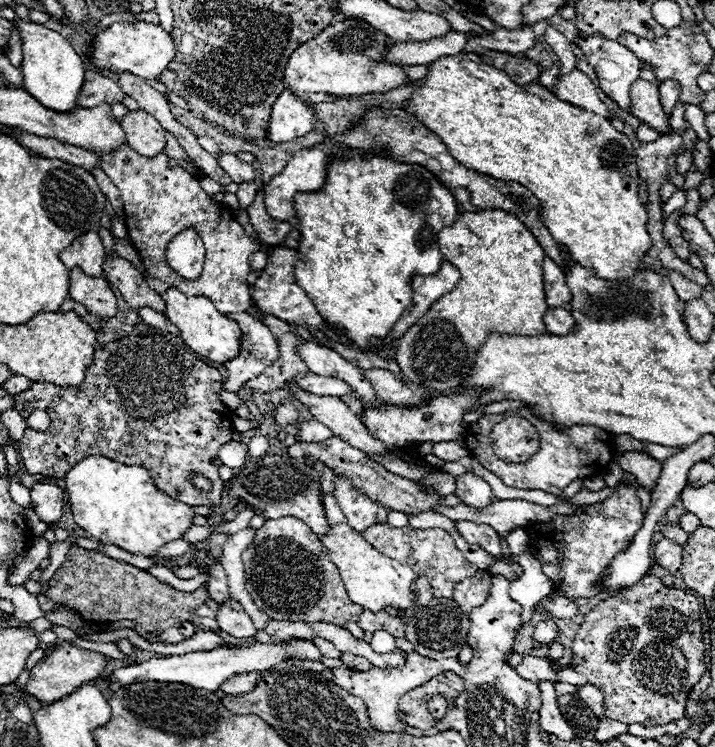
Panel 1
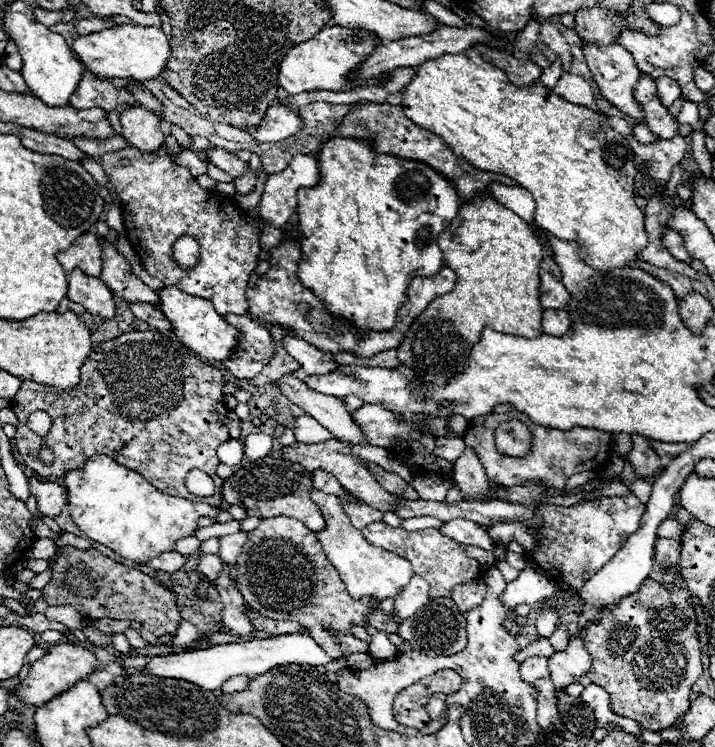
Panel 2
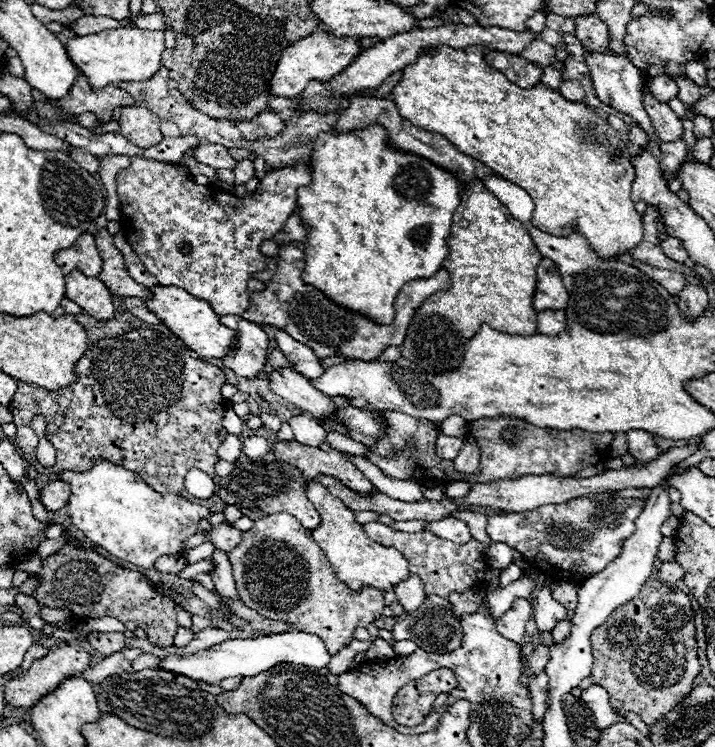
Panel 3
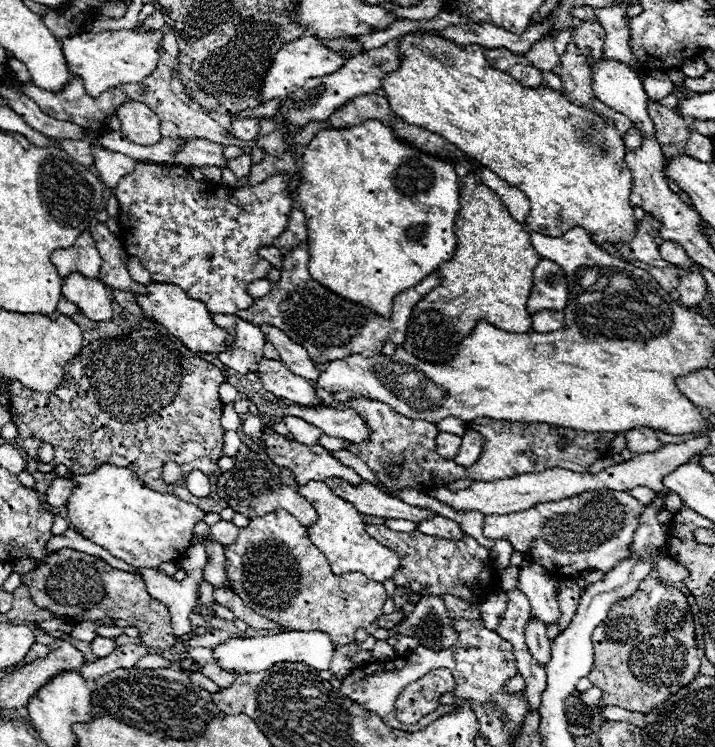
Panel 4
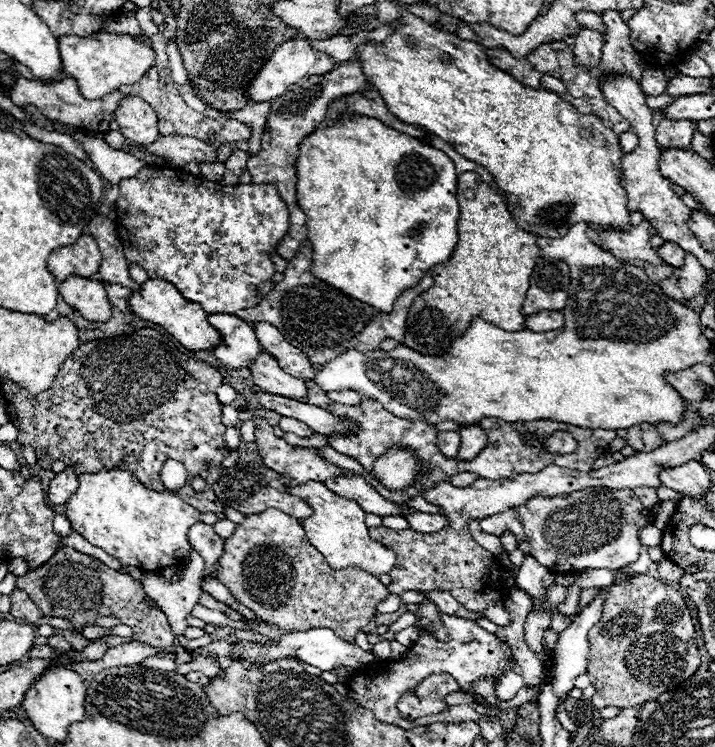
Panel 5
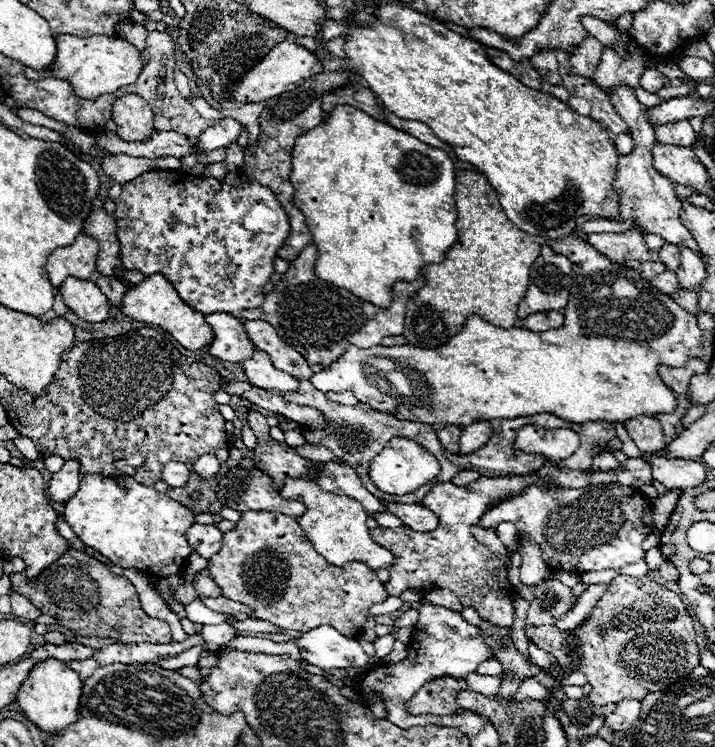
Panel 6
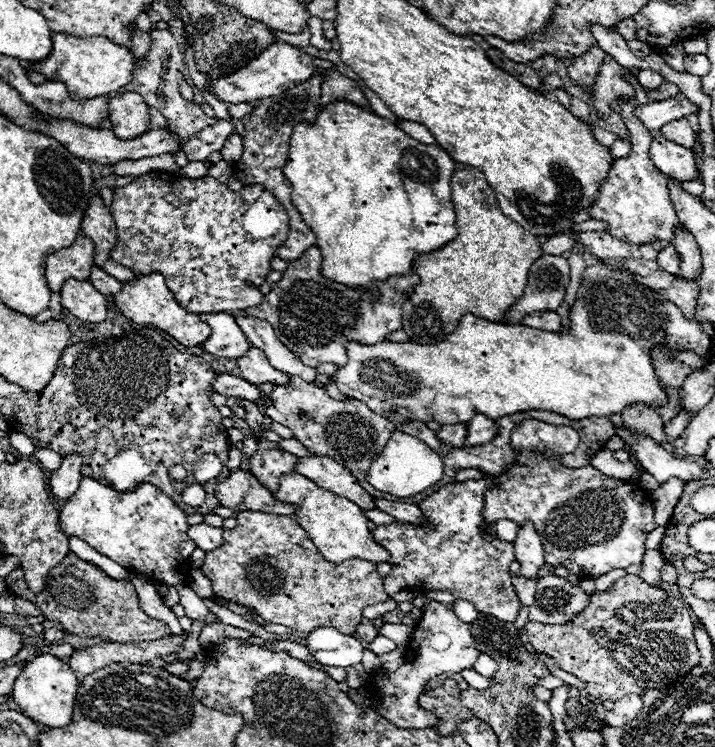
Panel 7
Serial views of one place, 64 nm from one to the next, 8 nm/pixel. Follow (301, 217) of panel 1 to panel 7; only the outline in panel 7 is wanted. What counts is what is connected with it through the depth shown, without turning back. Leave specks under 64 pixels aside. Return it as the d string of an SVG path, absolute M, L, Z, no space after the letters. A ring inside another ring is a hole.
M332 102L332 104L328 104L326 108L322 108L318 112L316 124L298 124L294 128L292 138L290 138L288 162L284 166L284 174L292 184L294 206L300 212L302 220L316 232L316 246L320 248L320 252L324 256L324 264L322 264L324 276L328 276L330 280L336 280L338 284L348 284L350 288L360 288L362 286L368 292L372 292L374 298L378 298L378 288L376 288L374 282L384 282L390 276L398 276L398 274L412 274L414 272L412 270L414 258L418 254L440 250L442 246L446 246L448 242L452 242L456 238L456 234L458 234L456 214L454 214L454 204L452 204L452 198L450 198L450 192L452 192L450 180L452 180L454 170L456 170L456 162L440 146L422 144L422 142L410 138L400 128L396 128L396 124L392 124L390 120L380 118L380 116L376 116L372 112L366 112L366 110L362 110L362 108L358 108L356 104L350 104L350 102Z

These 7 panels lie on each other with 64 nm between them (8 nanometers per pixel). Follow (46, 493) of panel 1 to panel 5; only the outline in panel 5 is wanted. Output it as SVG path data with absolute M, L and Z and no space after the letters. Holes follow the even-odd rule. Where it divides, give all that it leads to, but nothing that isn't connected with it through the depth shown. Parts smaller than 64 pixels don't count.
M68 466L64 472L56 474L56 478L50 482L48 500L52 504L64 504L76 492L76 488L78 488L78 474L74 472L74 468Z

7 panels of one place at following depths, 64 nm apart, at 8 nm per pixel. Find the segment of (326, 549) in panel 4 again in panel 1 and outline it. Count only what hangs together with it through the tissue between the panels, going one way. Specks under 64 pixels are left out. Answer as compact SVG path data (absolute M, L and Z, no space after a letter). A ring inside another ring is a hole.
M324 494L322 502L324 502L326 518L328 518L332 532L326 536L320 536L320 540L328 548L332 562L340 570L340 576L342 576L342 582L346 586L348 596L356 604L360 604L364 610L370 610L370 612L380 612L386 606L392 606L396 610L414 608L416 596L412 592L412 584L418 578L418 574L410 566L400 564L388 556L382 556L376 548L372 548L364 540L364 536L348 524L346 516L342 514L342 510L336 504L336 498L332 494Z

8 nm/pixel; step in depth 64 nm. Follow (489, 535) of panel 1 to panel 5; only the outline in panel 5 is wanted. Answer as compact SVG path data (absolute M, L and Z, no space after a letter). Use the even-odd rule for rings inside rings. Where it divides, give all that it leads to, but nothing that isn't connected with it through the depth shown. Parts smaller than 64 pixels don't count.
M586 488L572 492L572 496L536 496L516 510L506 510L480 520L480 528L494 536L502 536L504 530L510 530L516 536L518 550L532 554L546 568L552 566L552 574L590 568L618 570L636 562L640 556L642 546L638 530L646 526L646 516L648 508L634 496L632 490ZM406 508L404 516L410 522L410 528L416 532L422 532L422 534L440 532L442 528L448 526L448 520L440 514L424 514L424 512L416 512L412 508Z

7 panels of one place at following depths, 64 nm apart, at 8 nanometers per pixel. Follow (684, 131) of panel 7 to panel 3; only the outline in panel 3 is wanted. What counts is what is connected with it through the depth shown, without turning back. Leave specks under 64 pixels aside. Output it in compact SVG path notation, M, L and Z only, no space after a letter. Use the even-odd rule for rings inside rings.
M646 82L642 86L642 96L644 96L644 108L652 120L656 136L664 142L682 138L682 122L678 120L678 116L672 112L672 108L668 104L662 104L652 96Z

